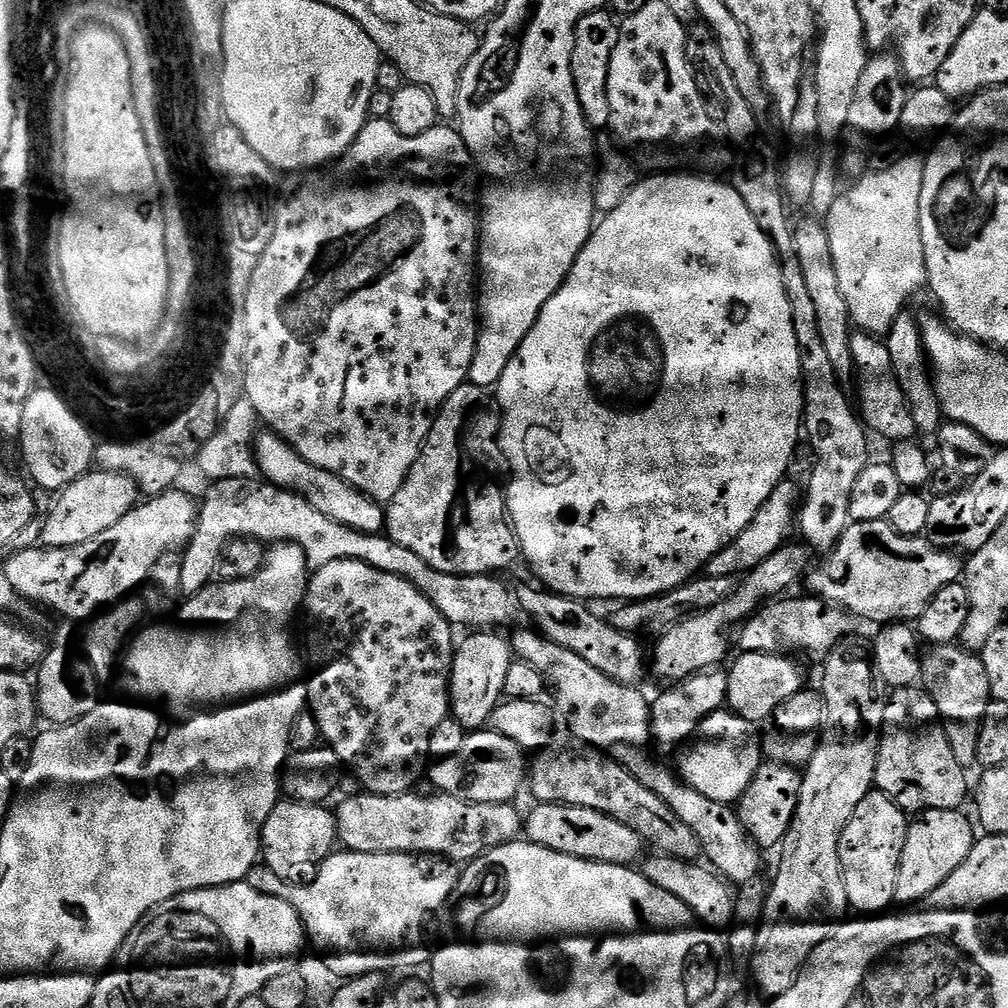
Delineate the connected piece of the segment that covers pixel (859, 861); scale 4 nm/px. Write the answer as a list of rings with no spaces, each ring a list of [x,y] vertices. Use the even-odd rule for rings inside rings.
[[[873,790],[866,794],[866,798],[862,798],[862,802],[858,802],[858,810],[854,810],[854,818],[846,822],[846,830],[842,830],[842,842],[838,846],[846,898],[853,913],[884,914],[893,907],[894,882],[898,879],[898,862],[902,862],[902,846],[906,846],[909,823],[909,817],[905,812],[884,792]]]

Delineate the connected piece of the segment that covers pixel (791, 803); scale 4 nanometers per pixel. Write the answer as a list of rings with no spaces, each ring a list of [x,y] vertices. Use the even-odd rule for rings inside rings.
[[[770,759],[761,763],[758,774],[754,774],[754,782],[746,786],[746,794],[738,801],[742,826],[761,850],[775,849],[784,843],[790,822],[794,822],[794,810],[798,810],[798,794],[802,794],[802,772],[797,765]]]

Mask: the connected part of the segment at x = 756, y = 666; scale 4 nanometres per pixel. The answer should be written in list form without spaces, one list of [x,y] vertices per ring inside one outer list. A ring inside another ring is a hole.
[[[740,652],[737,657],[736,661],[731,661],[732,668],[727,669],[727,707],[754,725],[767,722],[786,698],[794,698],[794,694],[805,687],[804,676],[792,656],[778,656],[774,652]]]

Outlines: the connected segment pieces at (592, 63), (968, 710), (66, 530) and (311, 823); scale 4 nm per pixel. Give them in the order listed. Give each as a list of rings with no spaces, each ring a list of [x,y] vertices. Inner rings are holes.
[[[611,11],[587,12],[576,27],[576,41],[572,47],[572,73],[574,86],[578,94],[578,102],[582,106],[582,114],[593,130],[604,130],[610,125],[610,94],[608,79],[610,78],[610,58],[614,54],[614,46],[618,46],[620,24]]]
[[[959,643],[929,647],[920,662],[920,684],[934,702],[934,706],[938,706],[940,722],[950,742],[950,750],[954,750],[954,758],[958,758],[962,765],[975,765],[980,723],[993,701],[990,678],[986,674],[983,659]]]
[[[89,470],[55,493],[56,501],[48,508],[46,526],[39,543],[46,548],[65,548],[78,542],[90,542],[90,538],[122,522],[122,518],[126,518],[126,514],[136,507],[141,496],[138,485],[126,474]]]
[[[284,798],[270,810],[270,818],[266,818],[262,860],[278,879],[296,880],[299,876],[315,873],[320,863],[332,855],[337,844],[336,818],[331,807]]]

